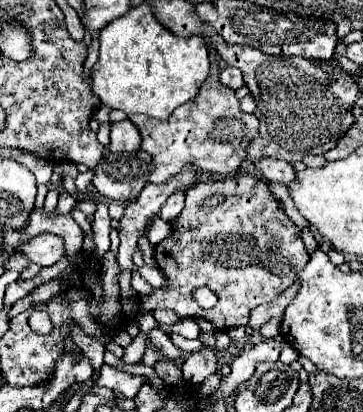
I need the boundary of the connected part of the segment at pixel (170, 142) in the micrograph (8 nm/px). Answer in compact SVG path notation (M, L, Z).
M208 78L198 96L178 106L166 120L148 118L142 114L132 114L128 120L132 120L142 136L140 148L152 156L154 170L148 178L152 184L168 182L168 178L180 174L180 170L186 166L192 166L204 174L234 174L234 170L238 170L246 158L248 142L258 134L258 118L242 112L234 90L224 86L218 78Z

